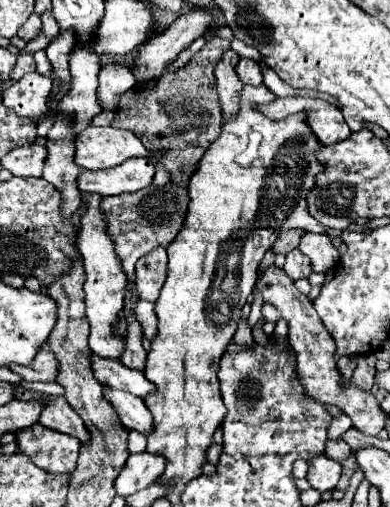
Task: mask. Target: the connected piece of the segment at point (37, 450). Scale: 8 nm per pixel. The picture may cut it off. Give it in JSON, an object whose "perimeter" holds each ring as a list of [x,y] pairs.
{"perimeter":[[[36,423],[34,427],[26,427],[26,431],[18,431],[16,433],[16,443],[20,445],[20,453],[30,455],[38,467],[42,467],[50,473],[70,473],[76,467],[80,443],[78,443],[78,439],[74,439],[70,435],[50,431],[50,429],[42,427],[40,423]]]}

